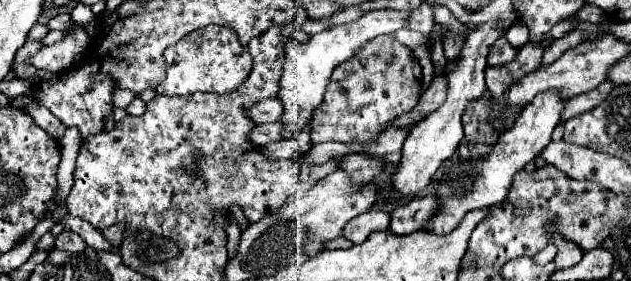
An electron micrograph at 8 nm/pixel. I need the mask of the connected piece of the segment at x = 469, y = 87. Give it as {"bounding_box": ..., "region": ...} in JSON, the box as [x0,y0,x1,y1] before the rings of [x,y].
{"bounding_box":[391,21,505,195],"region":[[[497,21],[495,25],[481,23],[481,25],[477,25],[477,29],[473,33],[467,35],[465,47],[463,47],[459,59],[455,61],[455,67],[445,75],[445,83],[447,83],[445,101],[435,111],[431,111],[423,121],[419,121],[409,131],[409,135],[403,143],[403,159],[399,163],[399,169],[391,177],[391,183],[397,191],[401,191],[405,195],[417,195],[417,193],[425,191],[425,187],[431,183],[431,177],[441,167],[441,163],[447,161],[455,153],[457,145],[463,139],[461,117],[463,117],[467,105],[471,101],[477,101],[483,95],[483,91],[487,89],[483,73],[487,69],[487,55],[491,51],[491,43],[495,43],[495,39],[499,39],[499,35],[505,35],[503,21]]]}

